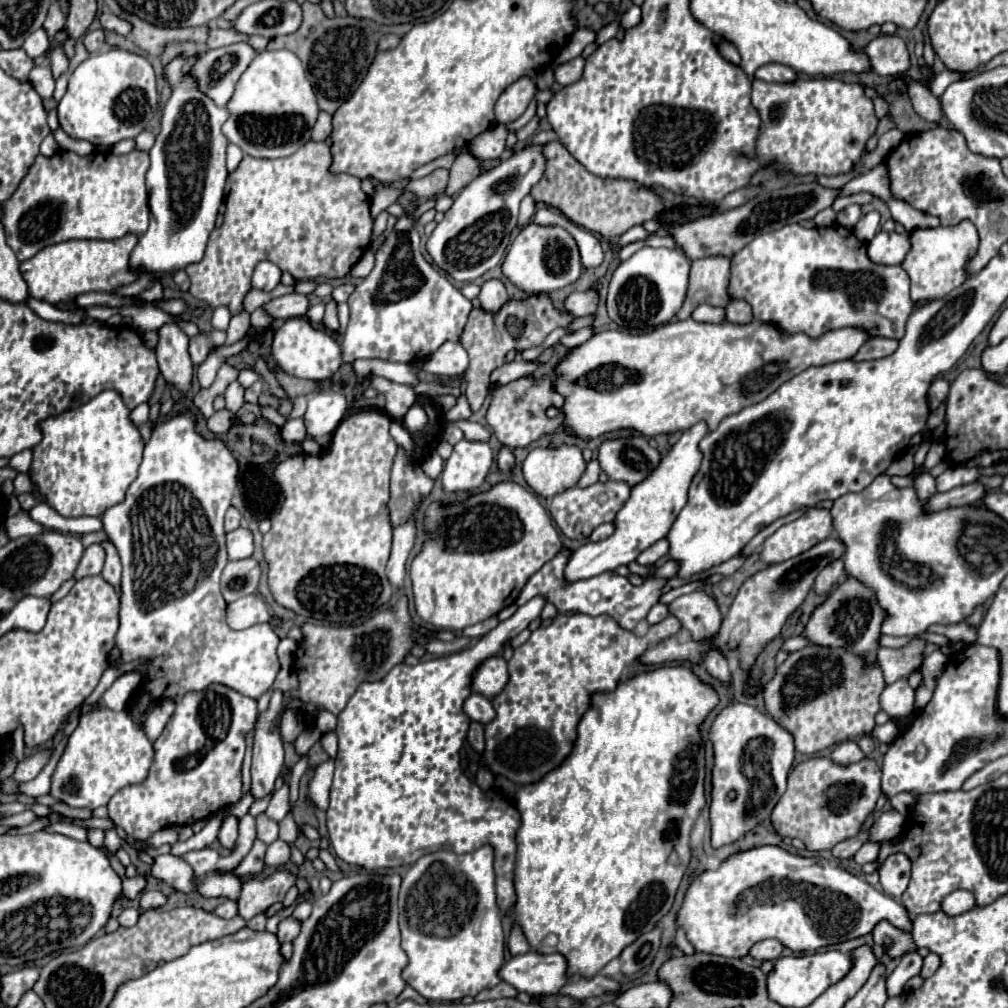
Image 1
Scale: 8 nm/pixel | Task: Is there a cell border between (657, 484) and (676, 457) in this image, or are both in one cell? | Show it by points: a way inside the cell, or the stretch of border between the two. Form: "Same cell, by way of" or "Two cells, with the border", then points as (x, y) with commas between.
Same cell, by way of (673, 474)

